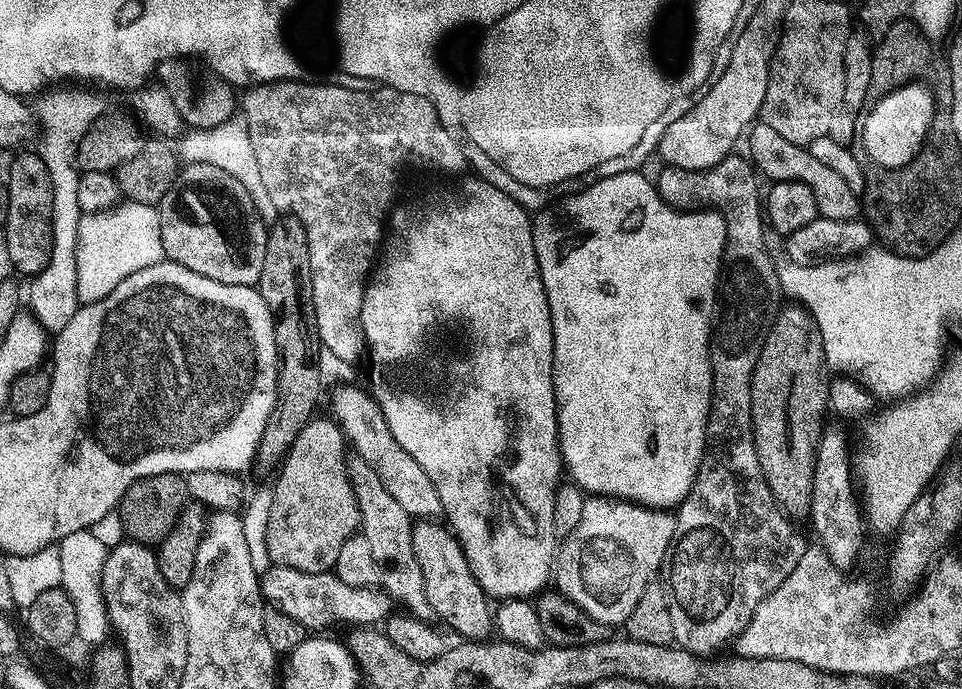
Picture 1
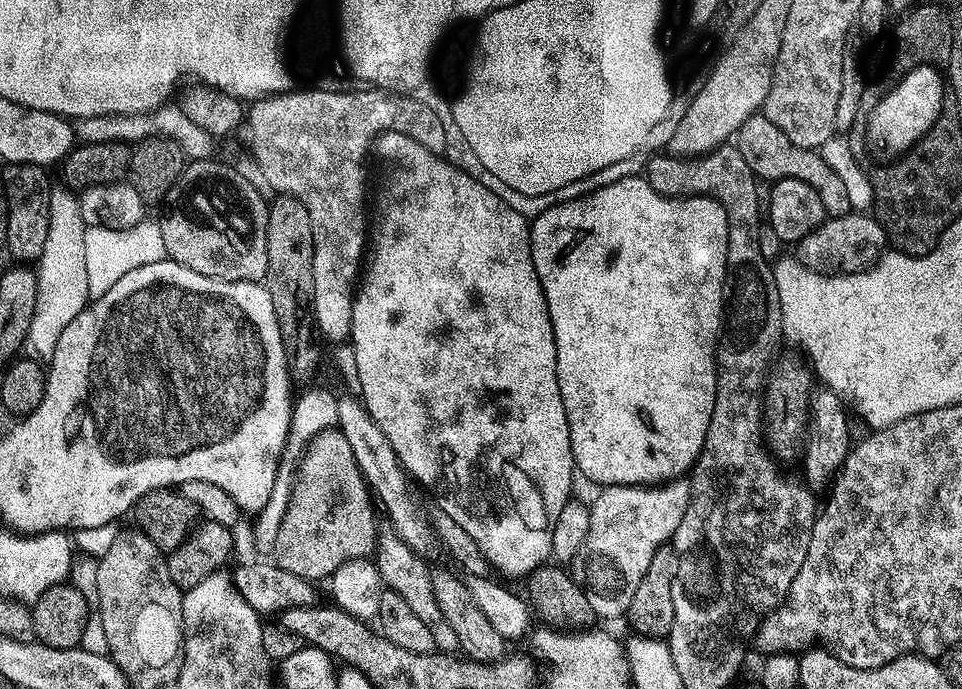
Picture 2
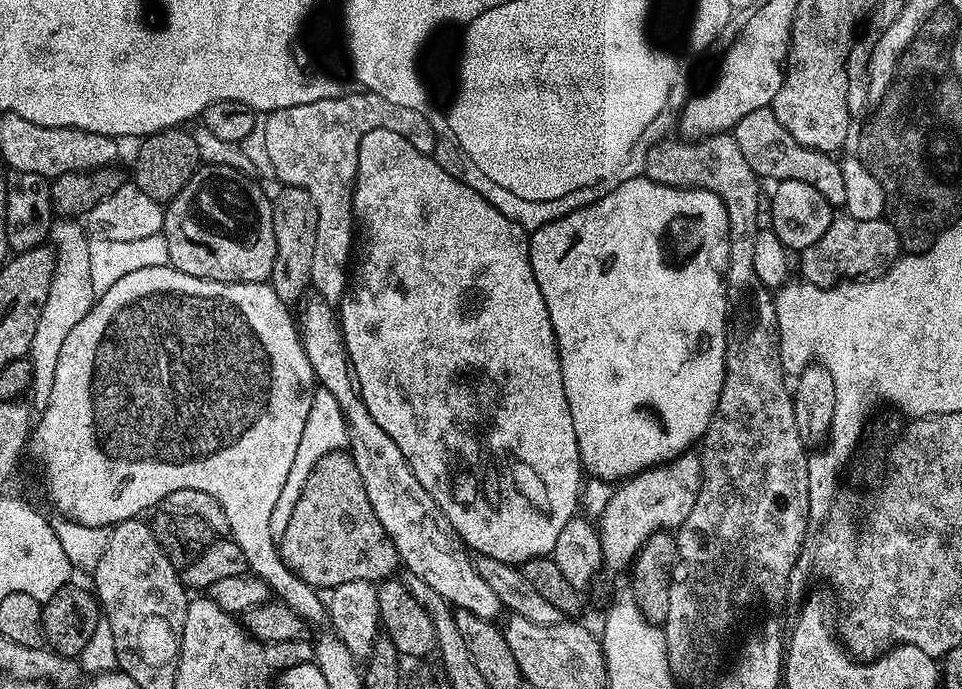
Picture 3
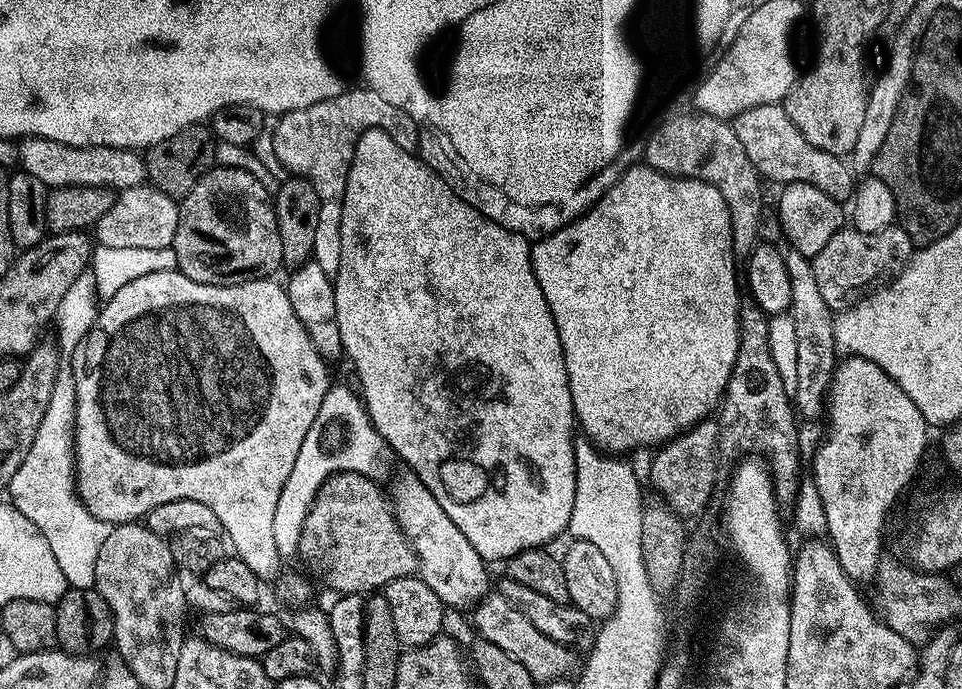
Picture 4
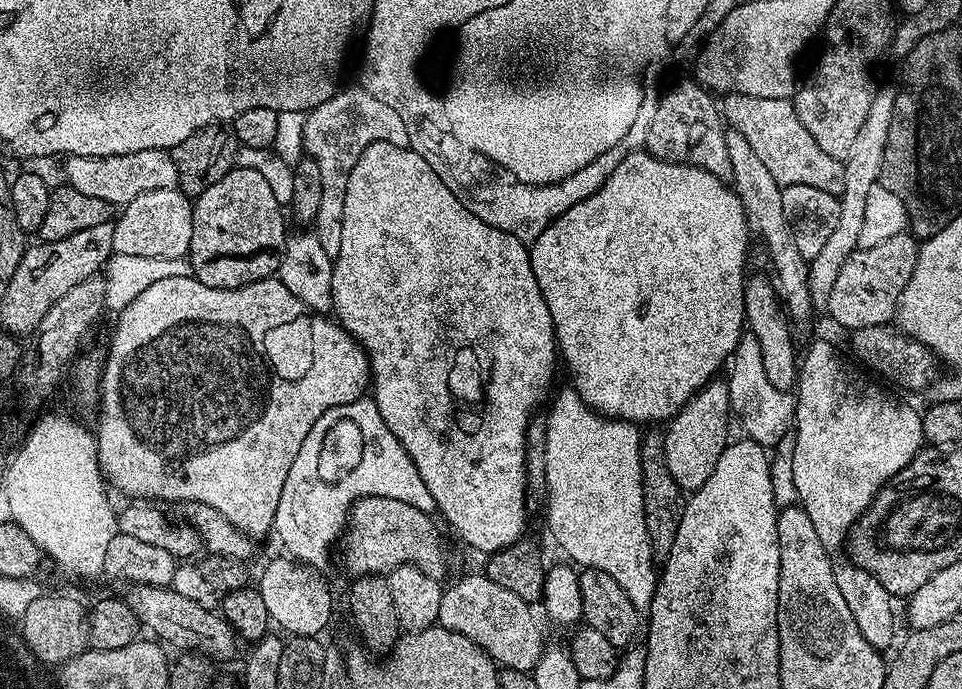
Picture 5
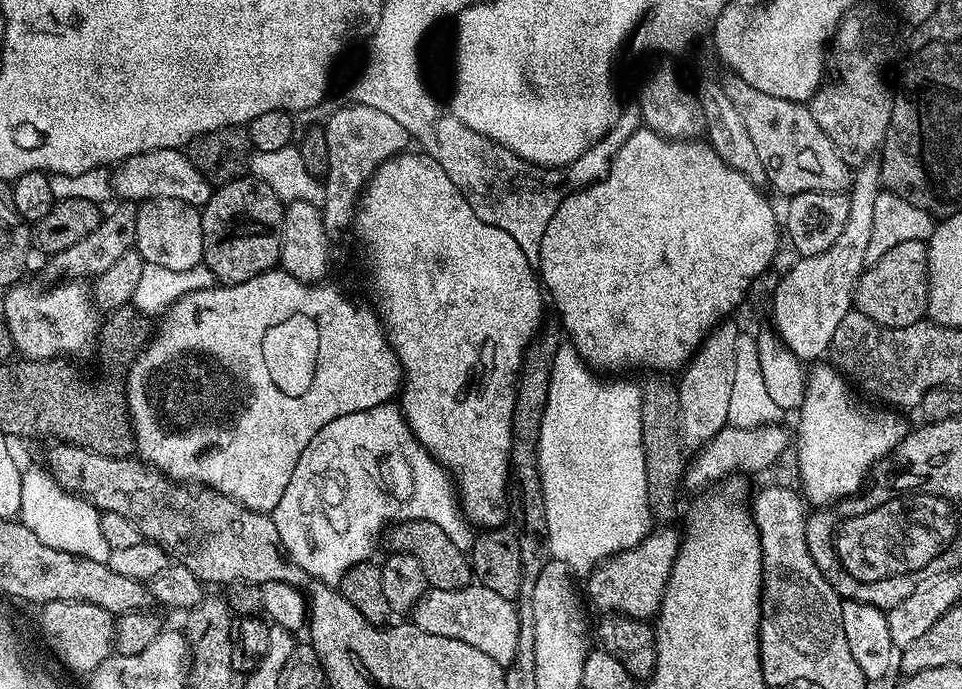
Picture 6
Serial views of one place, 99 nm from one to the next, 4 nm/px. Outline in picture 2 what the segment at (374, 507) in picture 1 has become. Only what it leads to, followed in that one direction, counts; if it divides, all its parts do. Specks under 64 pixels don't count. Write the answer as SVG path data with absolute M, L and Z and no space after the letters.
M391 526L381 527L376 538L376 551L374 553L374 563L378 574L382 578L385 589L399 594L406 603L410 605L410 610L430 629L430 635L434 637L436 651L441 654L456 654L460 652L458 634L442 618L442 610L438 610L438 600L432 593L432 575L430 568L427 568L418 557L412 553L413 545L402 539L400 533Z

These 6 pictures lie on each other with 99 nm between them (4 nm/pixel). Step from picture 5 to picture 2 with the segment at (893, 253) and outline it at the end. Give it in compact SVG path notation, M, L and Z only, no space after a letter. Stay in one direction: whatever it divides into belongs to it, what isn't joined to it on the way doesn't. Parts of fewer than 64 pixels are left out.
M853 210L847 216L825 219L813 232L806 234L794 248L794 255L802 266L812 272L843 274L862 272L872 267L880 259L886 248L884 228L875 215L861 214Z

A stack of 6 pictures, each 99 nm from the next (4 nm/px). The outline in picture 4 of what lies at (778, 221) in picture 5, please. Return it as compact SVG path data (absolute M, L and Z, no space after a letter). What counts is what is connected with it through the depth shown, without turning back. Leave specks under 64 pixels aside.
M789 251L784 261L790 274L790 290L788 291L790 315L796 331L794 408L803 419L804 416L808 420L816 420L819 416L821 419L826 412L828 390L832 387L832 375L838 363L838 349L832 330L834 312L818 291L818 282L814 282L814 272L809 257L800 252Z

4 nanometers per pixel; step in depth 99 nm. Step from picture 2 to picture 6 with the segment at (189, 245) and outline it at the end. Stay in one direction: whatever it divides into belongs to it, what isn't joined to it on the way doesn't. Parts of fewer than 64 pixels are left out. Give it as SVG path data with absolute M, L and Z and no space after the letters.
M240 174L229 178L213 191L200 214L202 242L204 243L203 267L214 274L221 285L241 284L264 272L271 272L279 265L282 250L282 218L286 205L266 181L251 174Z

